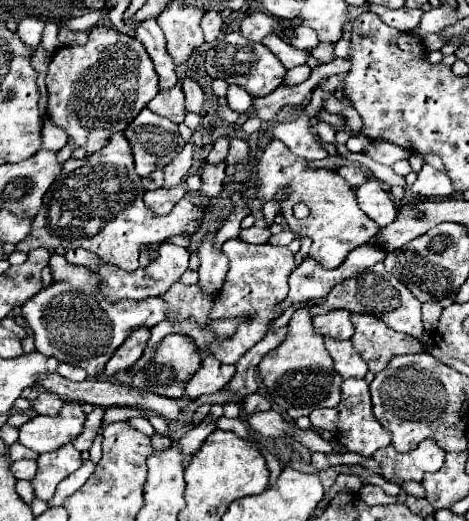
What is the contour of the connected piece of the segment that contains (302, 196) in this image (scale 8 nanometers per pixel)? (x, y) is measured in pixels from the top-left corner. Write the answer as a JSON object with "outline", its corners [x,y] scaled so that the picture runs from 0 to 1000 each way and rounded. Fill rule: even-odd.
{"outline":[[[582,269],[561,288],[561,303],[548,319],[548,372],[561,388],[574,388],[591,365],[612,365],[612,380],[599,388],[603,418],[629,449],[667,461],[659,491],[689,514],[719,514],[748,480],[783,468],[795,449],[808,445],[808,434],[761,395],[757,365],[714,326],[663,326],[655,311],[625,299],[603,273]],[[638,388],[659,399],[659,415],[642,422],[625,418],[625,395]]]}

